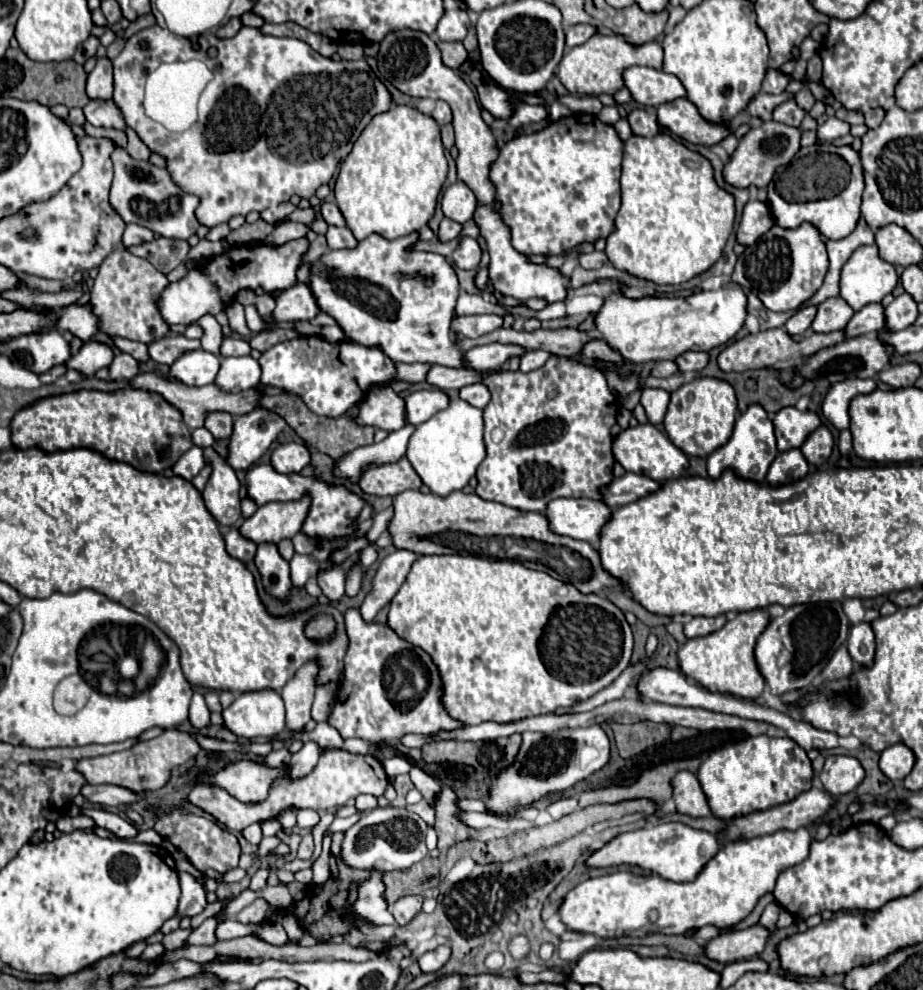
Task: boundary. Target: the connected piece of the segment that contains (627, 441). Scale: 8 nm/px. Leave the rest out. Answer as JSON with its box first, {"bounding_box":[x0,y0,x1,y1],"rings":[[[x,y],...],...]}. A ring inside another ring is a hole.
{"bounding_box":[612,424,688,482],"rings":[[[638,424],[636,428],[622,430],[620,436],[612,444],[612,452],[614,452],[614,458],[624,466],[626,472],[642,474],[656,482],[680,478],[688,470],[688,456],[680,448],[676,448],[660,428],[656,428],[652,424]]]}

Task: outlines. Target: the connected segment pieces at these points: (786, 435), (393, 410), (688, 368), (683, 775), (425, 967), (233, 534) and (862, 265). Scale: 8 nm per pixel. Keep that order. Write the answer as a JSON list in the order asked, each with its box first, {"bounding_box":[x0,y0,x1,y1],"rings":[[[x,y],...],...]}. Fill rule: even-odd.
[{"bounding_box":[774,408,820,452],"rings":[[[782,408],[774,416],[774,436],[778,442],[778,452],[786,452],[786,448],[800,448],[804,444],[806,436],[810,436],[810,432],[814,432],[814,428],[818,428],[818,426],[820,426],[820,418],[814,412],[800,412],[796,408]]]},{"bounding_box":[354,386,406,432],"rings":[[[390,386],[374,388],[366,398],[358,406],[358,414],[354,416],[356,424],[382,428],[386,432],[394,432],[406,426],[404,400]]]},{"bounding_box":[674,352,708,374],"rings":[[[684,352],[674,360],[678,364],[678,372],[688,374],[688,372],[698,372],[706,366],[708,354],[706,352]]]},{"bounding_box":[672,772,712,818],"rings":[[[678,772],[672,778],[672,800],[676,802],[676,810],[680,814],[686,814],[692,818],[712,816],[706,796],[700,788],[700,782],[692,772]]]},{"bounding_box":[418,946,450,972],"rings":[[[438,946],[436,950],[430,950],[418,958],[418,966],[422,964],[422,972],[438,972],[450,958],[450,948]]]},{"bounding_box":[224,526,256,564],"rings":[[[232,526],[226,534],[224,534],[224,540],[226,540],[226,550],[232,558],[238,558],[240,562],[248,564],[254,560],[254,554],[256,554],[256,544],[252,540],[246,540],[242,534],[240,534],[240,528],[238,526]]]},{"bounding_box":[840,246,898,312],"rings":[[[876,246],[858,248],[842,268],[840,296],[854,312],[870,302],[880,302],[898,282],[892,264],[878,256]]]}]

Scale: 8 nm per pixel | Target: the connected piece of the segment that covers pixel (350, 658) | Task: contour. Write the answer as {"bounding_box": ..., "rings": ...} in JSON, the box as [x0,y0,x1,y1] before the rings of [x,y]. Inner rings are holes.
{"bounding_box":[328,608,464,746],"rings":[[[350,608],[344,616],[350,644],[344,656],[344,678],[336,692],[334,708],[328,718],[328,724],[336,728],[342,738],[362,738],[370,744],[396,746],[400,744],[404,734],[438,734],[442,730],[456,730],[464,726],[462,722],[450,718],[442,704],[442,678],[430,654],[402,640],[388,624],[366,622],[358,608]],[[416,672],[422,672],[422,676],[426,676],[428,686],[424,692],[420,692],[418,700],[404,704],[402,708],[400,704],[396,704],[398,698],[390,698],[392,690],[388,688],[386,680],[400,674],[400,678],[410,680],[410,686],[414,686],[412,676],[416,676]]]}

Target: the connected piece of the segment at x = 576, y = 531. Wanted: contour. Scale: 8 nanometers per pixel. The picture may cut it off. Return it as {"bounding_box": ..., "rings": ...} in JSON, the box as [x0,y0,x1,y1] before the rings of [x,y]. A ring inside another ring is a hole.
{"bounding_box":[544,500,610,546],"rings":[[[550,500],[544,512],[550,530],[560,536],[570,536],[576,540],[584,540],[592,546],[598,544],[600,528],[610,518],[610,508],[600,500]]]}

